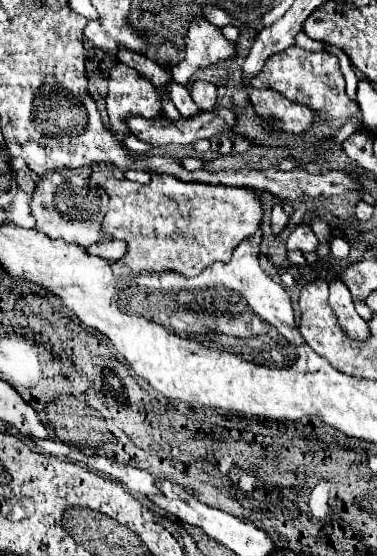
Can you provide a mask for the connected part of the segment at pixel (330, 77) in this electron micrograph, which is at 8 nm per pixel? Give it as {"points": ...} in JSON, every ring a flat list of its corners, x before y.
{"points":[[292,45,267,58,263,72,255,82,251,82,255,88,271,88,283,94,287,100,295,104,311,106,315,118,323,118,325,122,337,120,337,118,357,118,361,122,361,112,351,98,347,98,345,91,345,79,340,70,338,58,326,51,312,52]]}

